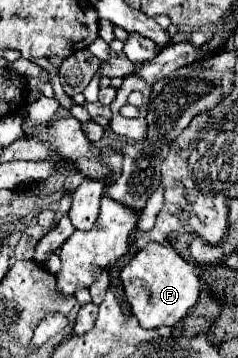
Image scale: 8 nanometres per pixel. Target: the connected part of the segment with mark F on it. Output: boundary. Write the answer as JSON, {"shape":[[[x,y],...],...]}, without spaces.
{"shape":[[[148,243],[142,251],[138,251],[134,259],[120,271],[120,279],[132,313],[138,317],[144,329],[176,325],[182,317],[186,317],[200,295],[200,281],[194,265],[182,259],[172,247],[160,243]]]}

